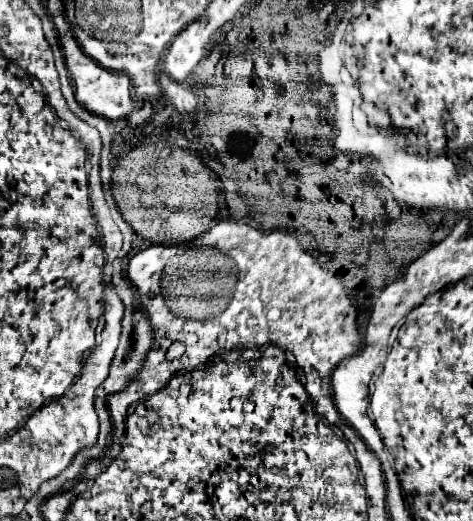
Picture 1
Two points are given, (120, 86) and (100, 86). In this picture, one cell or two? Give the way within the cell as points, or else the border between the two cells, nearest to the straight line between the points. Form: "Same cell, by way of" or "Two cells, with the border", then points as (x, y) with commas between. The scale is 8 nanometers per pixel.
Same cell, by way of (111, 93)

